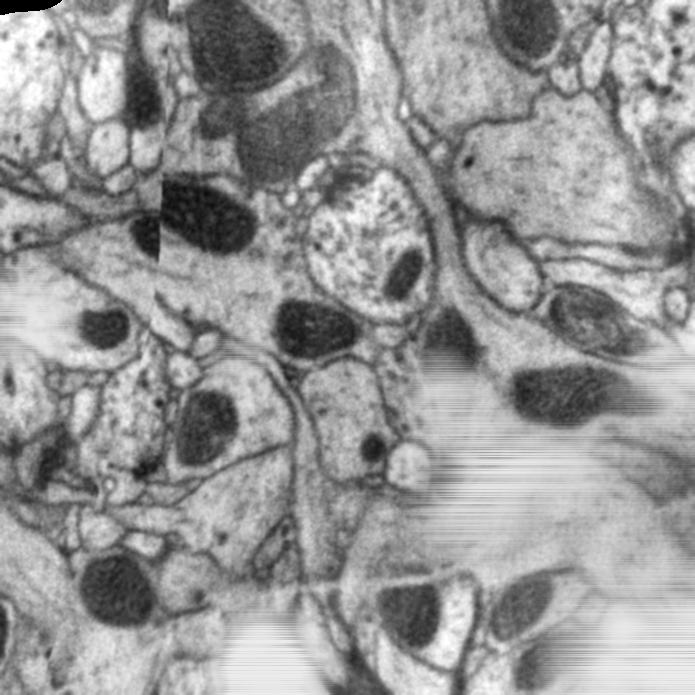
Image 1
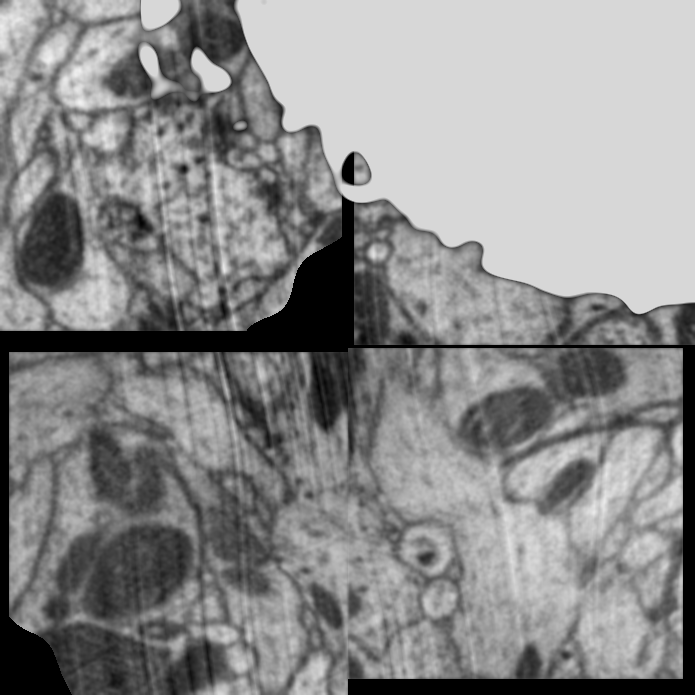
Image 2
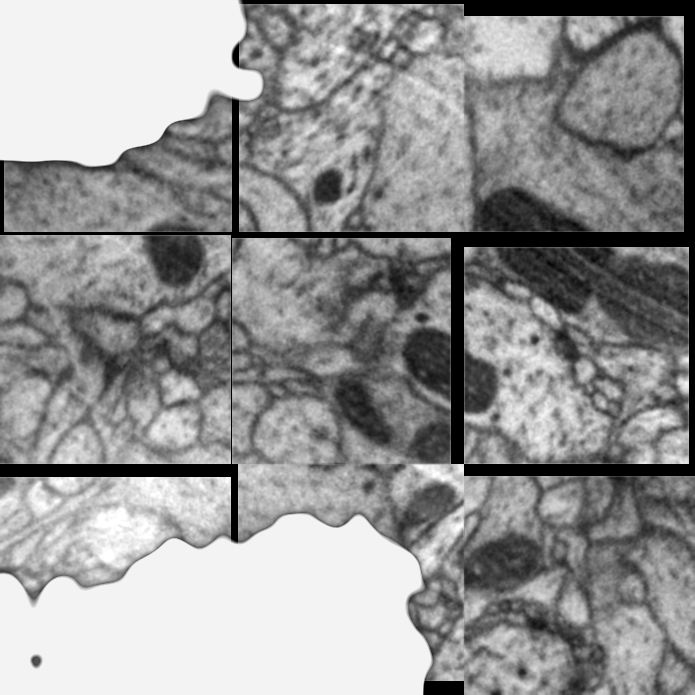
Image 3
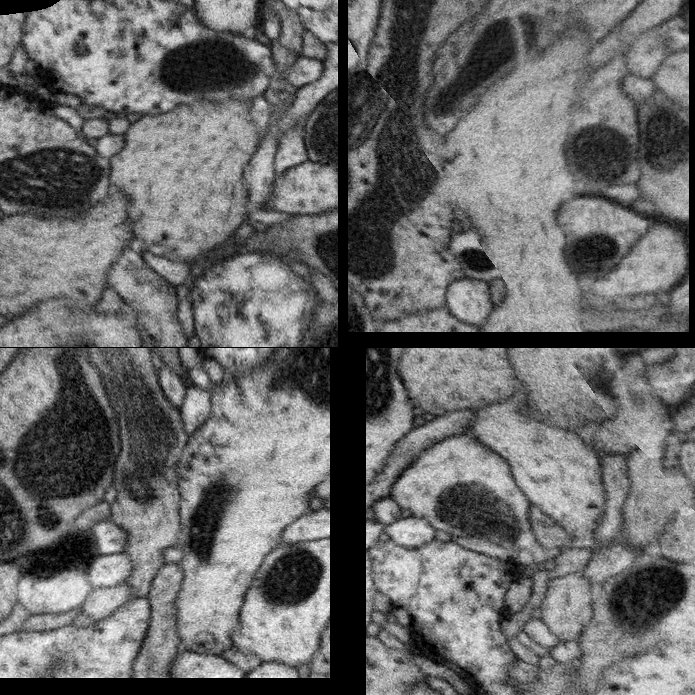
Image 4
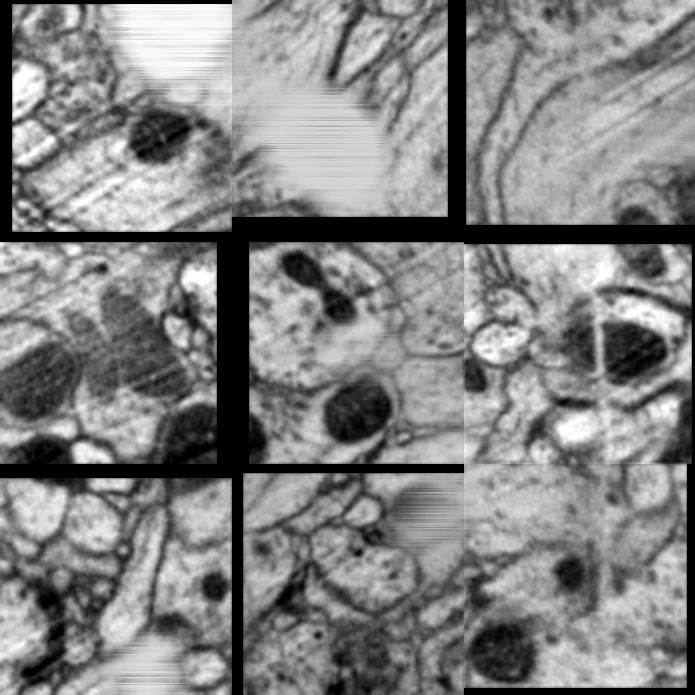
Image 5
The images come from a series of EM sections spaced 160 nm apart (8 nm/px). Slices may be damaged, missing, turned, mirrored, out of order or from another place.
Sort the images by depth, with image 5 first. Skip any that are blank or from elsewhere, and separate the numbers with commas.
5, 1, 4, 2, 3

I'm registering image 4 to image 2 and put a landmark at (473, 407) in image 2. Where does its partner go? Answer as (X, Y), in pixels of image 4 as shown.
(588, 129)

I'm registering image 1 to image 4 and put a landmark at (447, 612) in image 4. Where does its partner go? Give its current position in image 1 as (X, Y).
(89, 452)

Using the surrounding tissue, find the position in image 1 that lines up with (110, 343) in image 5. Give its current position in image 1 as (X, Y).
(292, 108)

